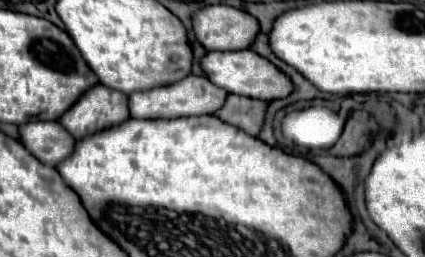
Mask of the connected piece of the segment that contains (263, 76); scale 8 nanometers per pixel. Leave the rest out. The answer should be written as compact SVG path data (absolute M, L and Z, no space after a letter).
M250 49L244 51L210 51L200 59L200 69L204 75L218 87L226 89L228 93L242 95L242 97L254 97L262 101L272 101L286 97L292 91L290 79L278 71L272 63L268 63L264 57L256 55Z

